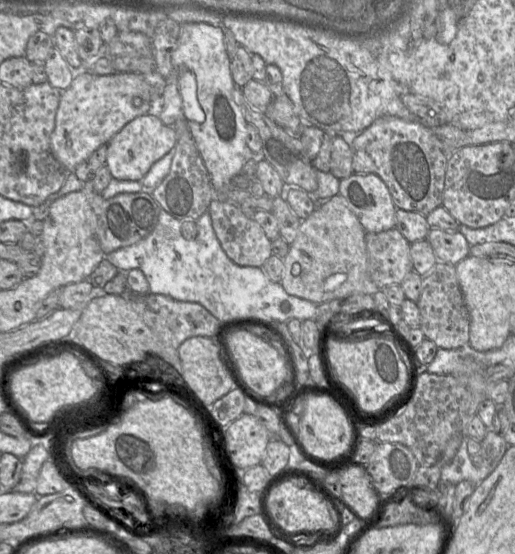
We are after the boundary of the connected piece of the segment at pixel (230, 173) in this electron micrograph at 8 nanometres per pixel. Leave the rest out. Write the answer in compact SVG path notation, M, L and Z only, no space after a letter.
M185 23L181 25L177 47L172 54L172 71L167 78L173 77L175 68L179 68L179 74L186 69L194 73L197 83L197 98L205 113L205 120L201 123L188 121L187 125L194 138L200 156L210 175L211 184L217 195L224 194L231 188L232 178L241 172L247 156L253 158L253 152L246 144L247 122L241 108L234 101L233 89L235 82L230 71L230 57L226 52L222 31L218 27L206 23Z

